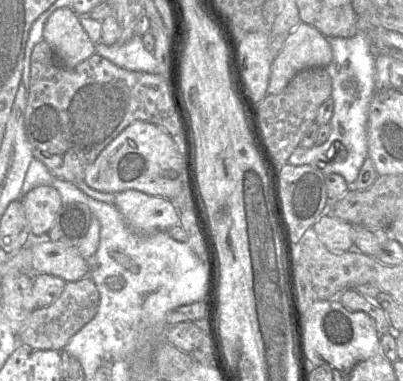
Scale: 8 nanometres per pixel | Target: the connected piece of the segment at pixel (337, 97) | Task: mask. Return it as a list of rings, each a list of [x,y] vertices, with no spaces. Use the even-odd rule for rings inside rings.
[[[364,33],[348,38],[332,37],[328,40],[333,51],[333,59],[325,67],[332,80],[330,98],[333,100],[333,113],[329,121],[331,131],[328,139],[319,146],[298,146],[289,156],[288,163],[295,166],[315,166],[324,176],[331,173],[339,174],[350,186],[368,157],[368,112],[375,90],[375,57],[371,53],[369,39]],[[335,142],[341,143],[347,151],[343,160],[336,159],[338,151],[336,152]]]

